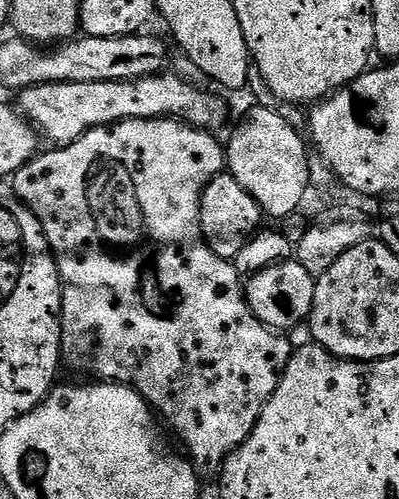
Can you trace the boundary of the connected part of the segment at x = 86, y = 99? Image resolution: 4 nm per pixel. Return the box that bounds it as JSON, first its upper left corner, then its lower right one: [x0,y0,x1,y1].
[18,73,224,147]

